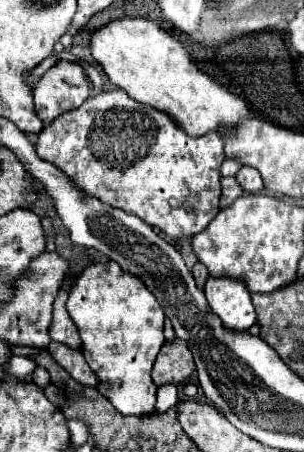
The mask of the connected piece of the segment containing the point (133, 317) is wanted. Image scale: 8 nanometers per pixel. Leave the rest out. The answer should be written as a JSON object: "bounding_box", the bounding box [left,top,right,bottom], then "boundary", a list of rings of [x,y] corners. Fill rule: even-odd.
{"bounding_box":[67,261,165,415],"boundary":[[[115,261],[89,263],[71,287],[71,293],[67,299],[67,311],[79,329],[81,343],[83,343],[81,345],[83,357],[89,363],[91,371],[99,379],[97,389],[113,403],[113,407],[121,415],[149,415],[149,413],[153,413],[155,401],[157,401],[157,385],[151,379],[151,369],[153,369],[159,349],[165,343],[165,337],[163,337],[165,315],[163,315],[157,299],[153,297],[153,293],[149,289],[145,289],[145,283],[139,277],[125,273]]]}

